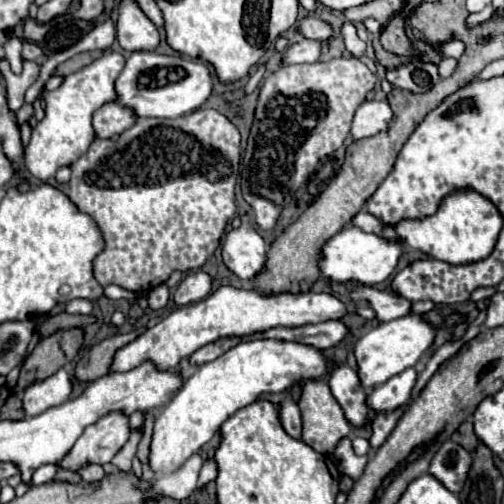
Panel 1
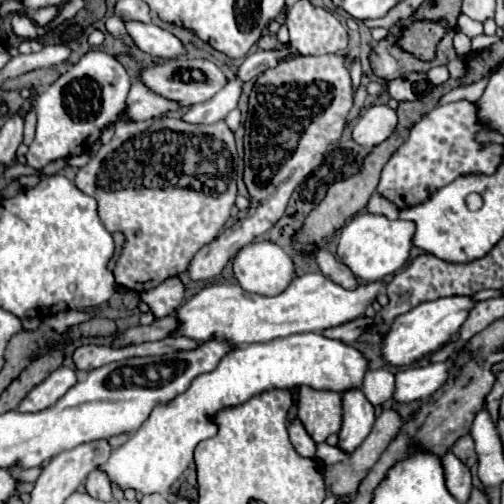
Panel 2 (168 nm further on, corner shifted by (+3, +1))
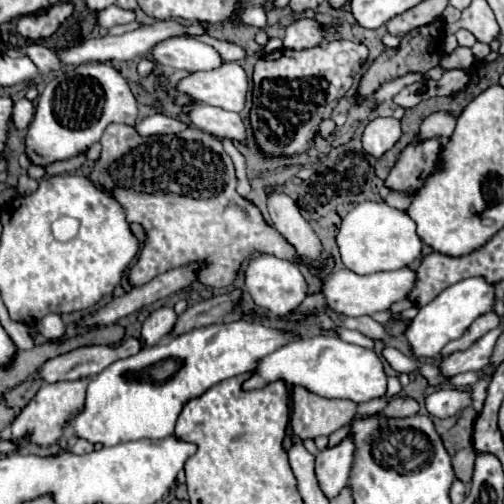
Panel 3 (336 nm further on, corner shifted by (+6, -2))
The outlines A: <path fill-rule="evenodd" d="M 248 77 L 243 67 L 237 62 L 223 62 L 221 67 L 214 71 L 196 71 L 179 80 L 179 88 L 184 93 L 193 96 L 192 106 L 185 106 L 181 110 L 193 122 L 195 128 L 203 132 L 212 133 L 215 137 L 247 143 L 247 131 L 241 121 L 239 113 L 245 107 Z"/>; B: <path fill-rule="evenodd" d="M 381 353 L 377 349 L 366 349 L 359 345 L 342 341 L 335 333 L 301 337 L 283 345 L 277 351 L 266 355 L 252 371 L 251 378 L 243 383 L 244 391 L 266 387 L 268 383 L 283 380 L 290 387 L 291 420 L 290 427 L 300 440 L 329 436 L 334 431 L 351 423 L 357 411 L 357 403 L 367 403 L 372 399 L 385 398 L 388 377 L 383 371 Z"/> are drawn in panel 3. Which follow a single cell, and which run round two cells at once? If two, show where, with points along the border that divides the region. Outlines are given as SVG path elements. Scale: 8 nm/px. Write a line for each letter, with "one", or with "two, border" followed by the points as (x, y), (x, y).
A: two, border (194, 100), (220, 106), (226, 110), (238, 113)
B: two, border (290, 387), (302, 385), (320, 396), (350, 399), (356, 404)

